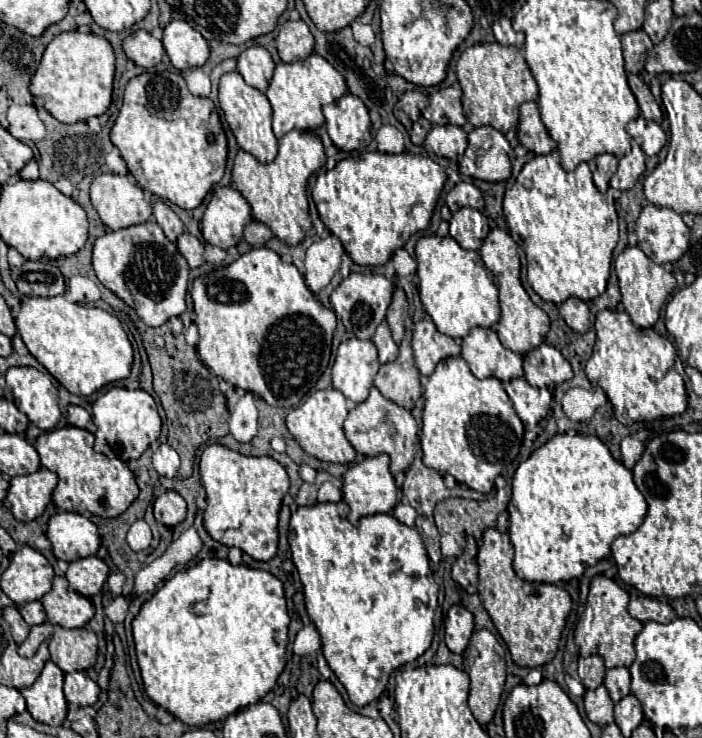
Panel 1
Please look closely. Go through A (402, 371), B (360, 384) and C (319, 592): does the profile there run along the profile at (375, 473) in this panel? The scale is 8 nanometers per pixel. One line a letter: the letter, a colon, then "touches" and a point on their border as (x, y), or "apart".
A: apart
B: apart
C: touches (362, 515)

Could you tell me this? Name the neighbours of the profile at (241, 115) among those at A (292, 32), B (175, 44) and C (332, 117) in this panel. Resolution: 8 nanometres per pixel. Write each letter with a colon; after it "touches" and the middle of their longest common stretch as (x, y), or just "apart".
A: apart
B: apart
C: apart

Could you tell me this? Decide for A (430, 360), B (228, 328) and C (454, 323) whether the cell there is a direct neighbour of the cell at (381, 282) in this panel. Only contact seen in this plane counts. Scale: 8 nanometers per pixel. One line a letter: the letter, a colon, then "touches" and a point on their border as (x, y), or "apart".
A: apart
B: touches (335, 315)
C: apart

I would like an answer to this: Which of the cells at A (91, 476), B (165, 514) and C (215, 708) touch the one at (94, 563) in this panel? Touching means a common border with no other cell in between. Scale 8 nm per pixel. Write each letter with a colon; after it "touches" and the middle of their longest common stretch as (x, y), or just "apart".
A: apart
B: apart
C: apart

